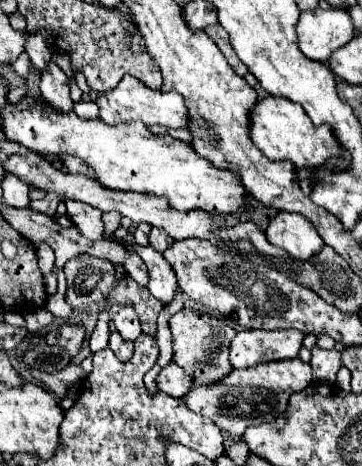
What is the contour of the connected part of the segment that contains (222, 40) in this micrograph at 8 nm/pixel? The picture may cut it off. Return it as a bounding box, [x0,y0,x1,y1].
[204,24,248,76]

